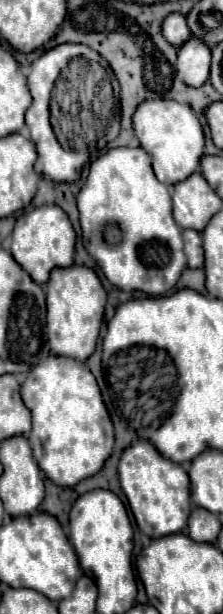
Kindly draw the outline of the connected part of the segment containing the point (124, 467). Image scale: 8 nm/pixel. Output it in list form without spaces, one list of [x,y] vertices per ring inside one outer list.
[[[139,439],[137,443],[129,445],[121,453],[117,469],[119,469],[121,489],[129,501],[137,527],[145,535],[157,539],[185,529],[191,511],[189,479],[187,479],[187,471],[179,463],[171,459],[163,459],[163,455],[159,455],[159,451],[155,451],[155,447],[149,441]]]

